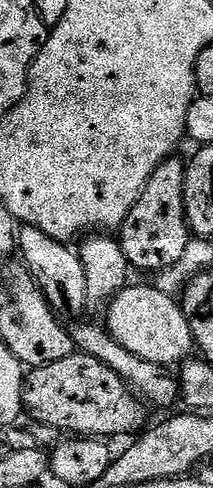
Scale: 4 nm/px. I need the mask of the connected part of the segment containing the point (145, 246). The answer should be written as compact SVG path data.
M179 158L162 162L162 166L158 166L158 170L154 170L154 174L146 182L142 198L138 198L134 210L130 210L126 222L118 230L122 250L135 271L137 268L140 272L152 272L151 274L165 272L186 251L190 233L184 205L185 167L185 161L180 161Z

